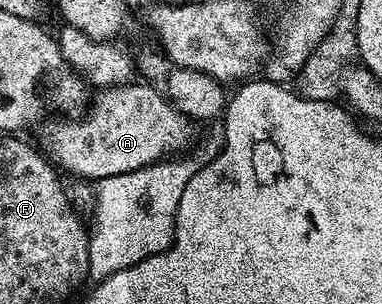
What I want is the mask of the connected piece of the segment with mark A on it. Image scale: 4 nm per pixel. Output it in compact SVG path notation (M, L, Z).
M135 84L100 88L96 92L99 94L96 97L94 94L89 108L78 119L44 120L38 126L38 144L45 150L46 156L60 170L68 169L94 183L109 175L121 175L125 171L156 165L186 150L183 148L195 137L196 122L179 111L176 104L170 103L153 86Z

